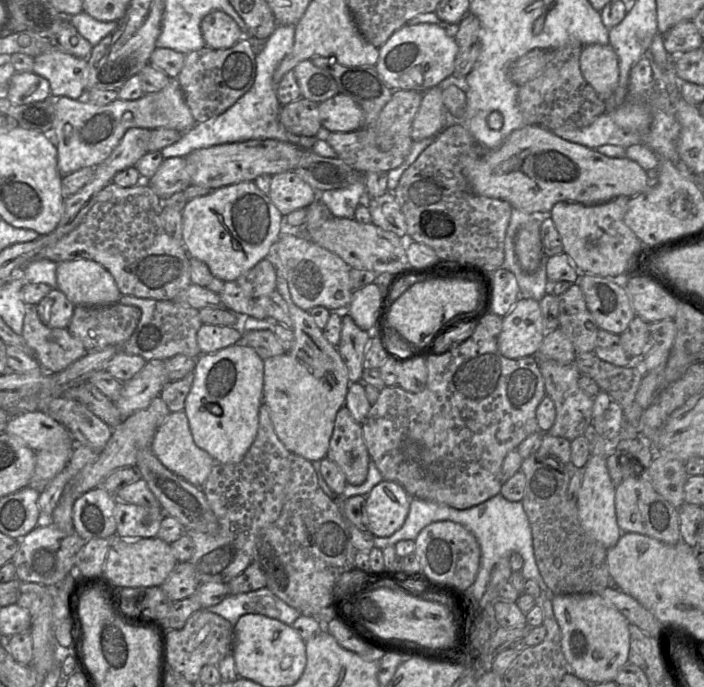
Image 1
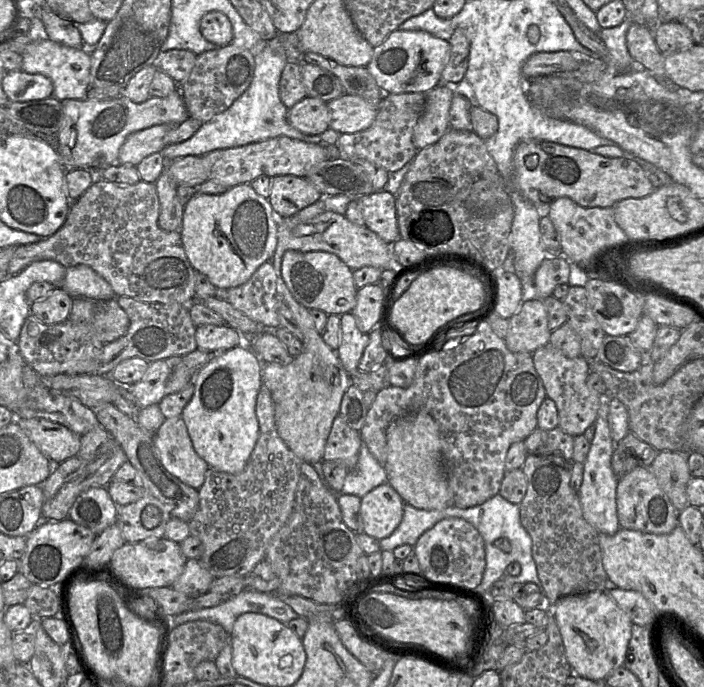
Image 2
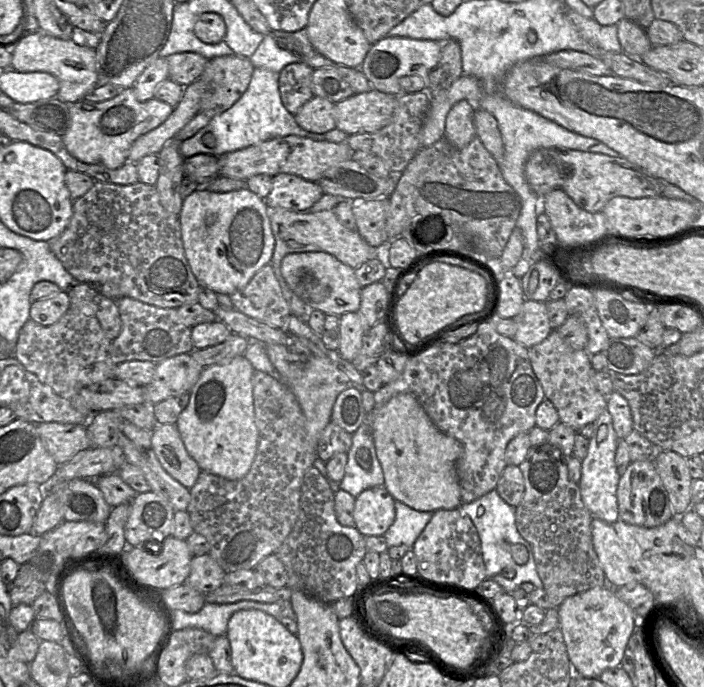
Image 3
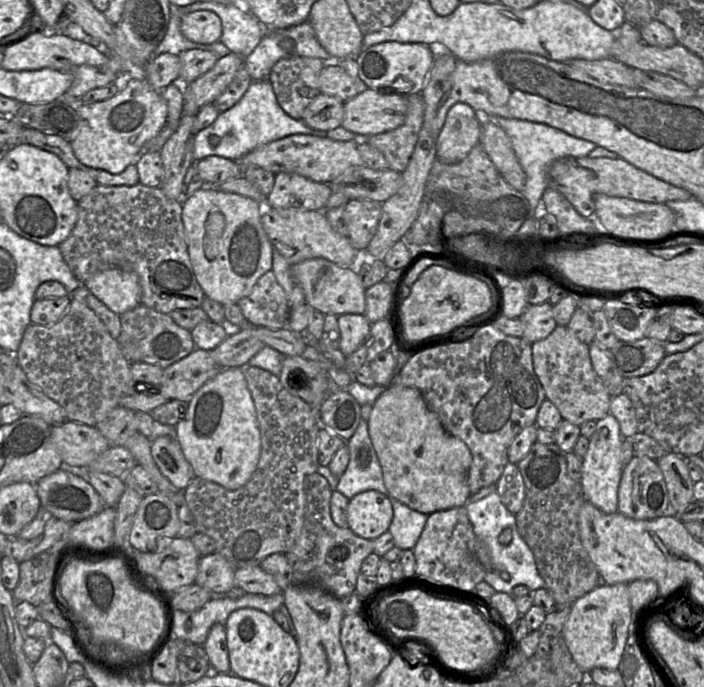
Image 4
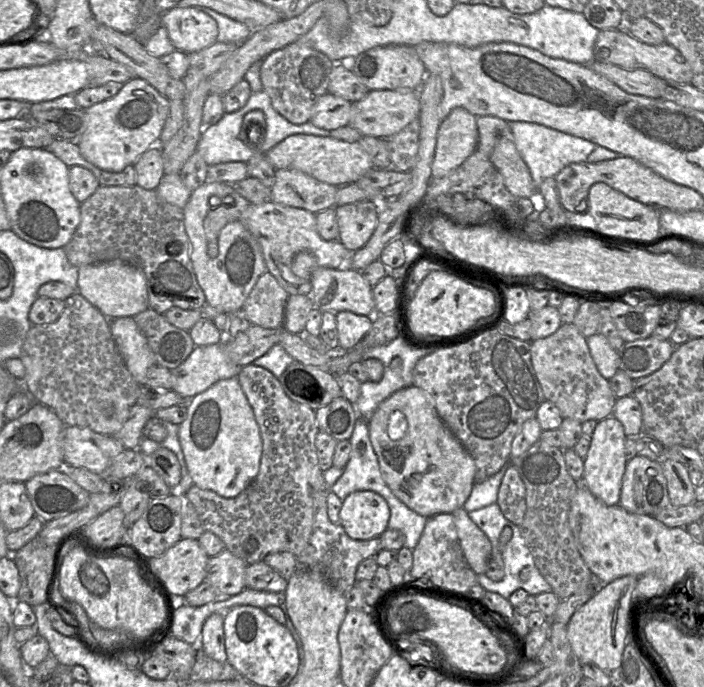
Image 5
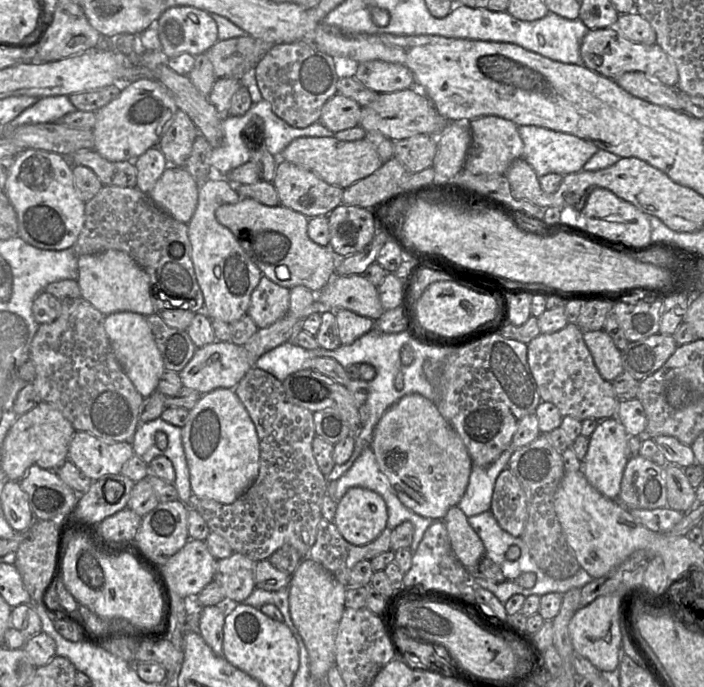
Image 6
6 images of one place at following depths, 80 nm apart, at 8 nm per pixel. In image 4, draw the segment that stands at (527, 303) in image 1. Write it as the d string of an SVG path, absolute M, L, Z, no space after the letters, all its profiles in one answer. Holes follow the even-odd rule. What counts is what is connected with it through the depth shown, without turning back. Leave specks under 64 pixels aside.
M548 301L541 304L528 304L519 317L524 324L523 338L530 343L545 339L556 328L553 305Z

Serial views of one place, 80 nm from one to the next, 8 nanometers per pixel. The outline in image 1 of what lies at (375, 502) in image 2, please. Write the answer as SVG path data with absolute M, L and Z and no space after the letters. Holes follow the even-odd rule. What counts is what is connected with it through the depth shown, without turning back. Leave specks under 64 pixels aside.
M383 480L366 495L365 510L369 532L390 537L404 524L412 497L399 484Z

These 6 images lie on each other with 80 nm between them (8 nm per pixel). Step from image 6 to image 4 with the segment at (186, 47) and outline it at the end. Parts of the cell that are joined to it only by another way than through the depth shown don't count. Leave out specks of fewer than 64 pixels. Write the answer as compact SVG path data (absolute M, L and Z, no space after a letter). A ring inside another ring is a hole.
M212 11L190 12L181 20L181 32L188 40L197 44L212 44L221 38L221 19Z

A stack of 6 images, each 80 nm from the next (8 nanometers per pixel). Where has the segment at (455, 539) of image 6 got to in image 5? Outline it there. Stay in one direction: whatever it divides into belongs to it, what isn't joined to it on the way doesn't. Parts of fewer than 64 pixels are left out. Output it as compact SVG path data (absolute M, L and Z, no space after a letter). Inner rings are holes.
M462 507L453 512L454 523L463 555L477 574L485 574L491 558L492 547L487 536L470 519Z

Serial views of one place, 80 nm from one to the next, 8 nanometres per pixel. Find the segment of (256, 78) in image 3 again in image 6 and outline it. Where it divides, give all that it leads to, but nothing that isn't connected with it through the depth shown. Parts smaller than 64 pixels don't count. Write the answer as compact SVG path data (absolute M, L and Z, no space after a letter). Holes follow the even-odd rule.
M262 99L258 103L252 103L251 108L242 116L231 116L223 119L222 122L224 139L222 144L212 149L210 157L211 166L218 171L218 174L226 175L231 170L250 161L251 137L260 135L263 145L279 159L280 154L286 146L299 137L333 137L334 132L327 129L321 123L316 122L306 128L295 128L279 118L273 111L269 102Z

